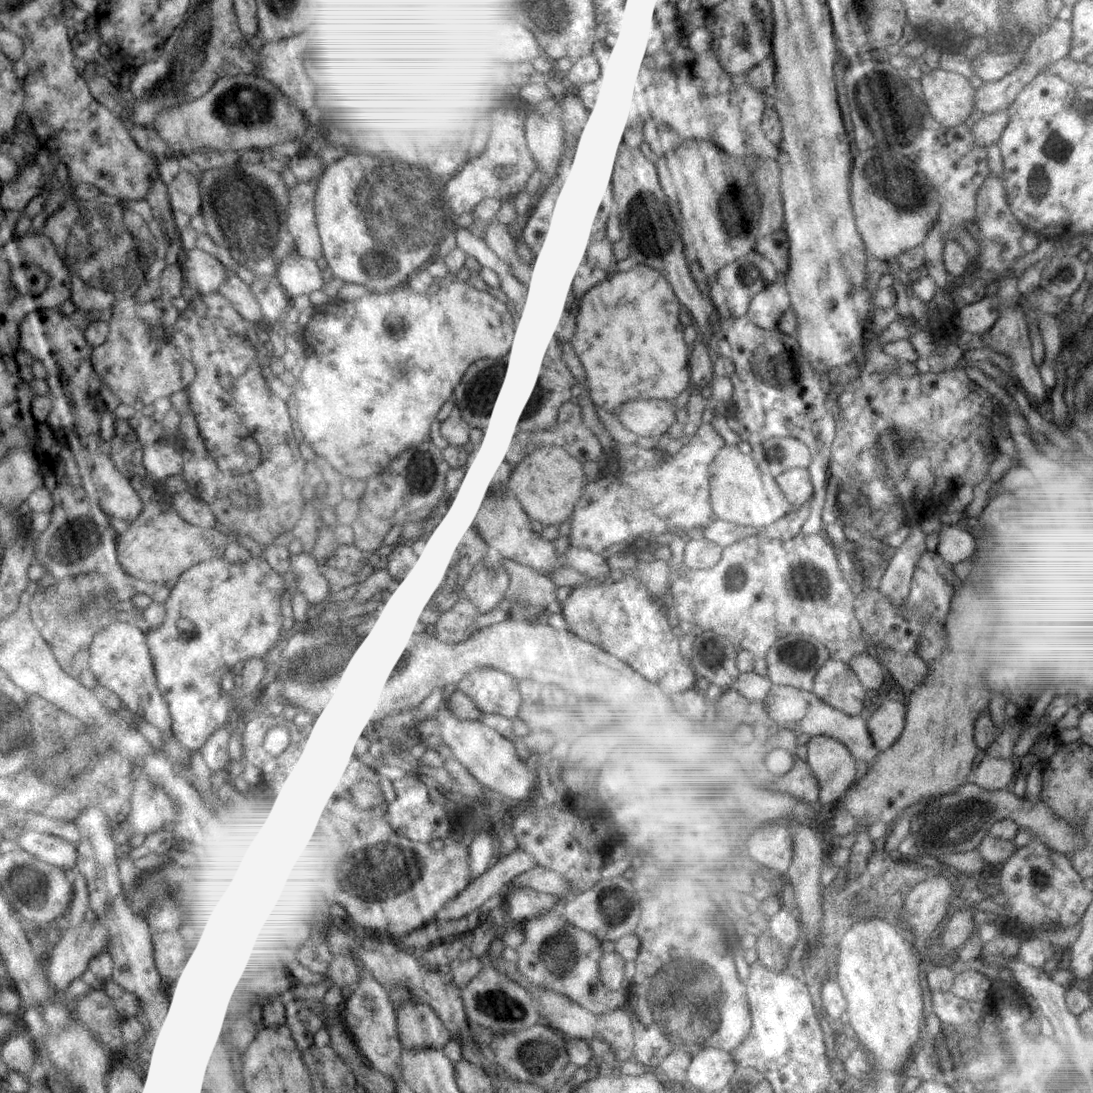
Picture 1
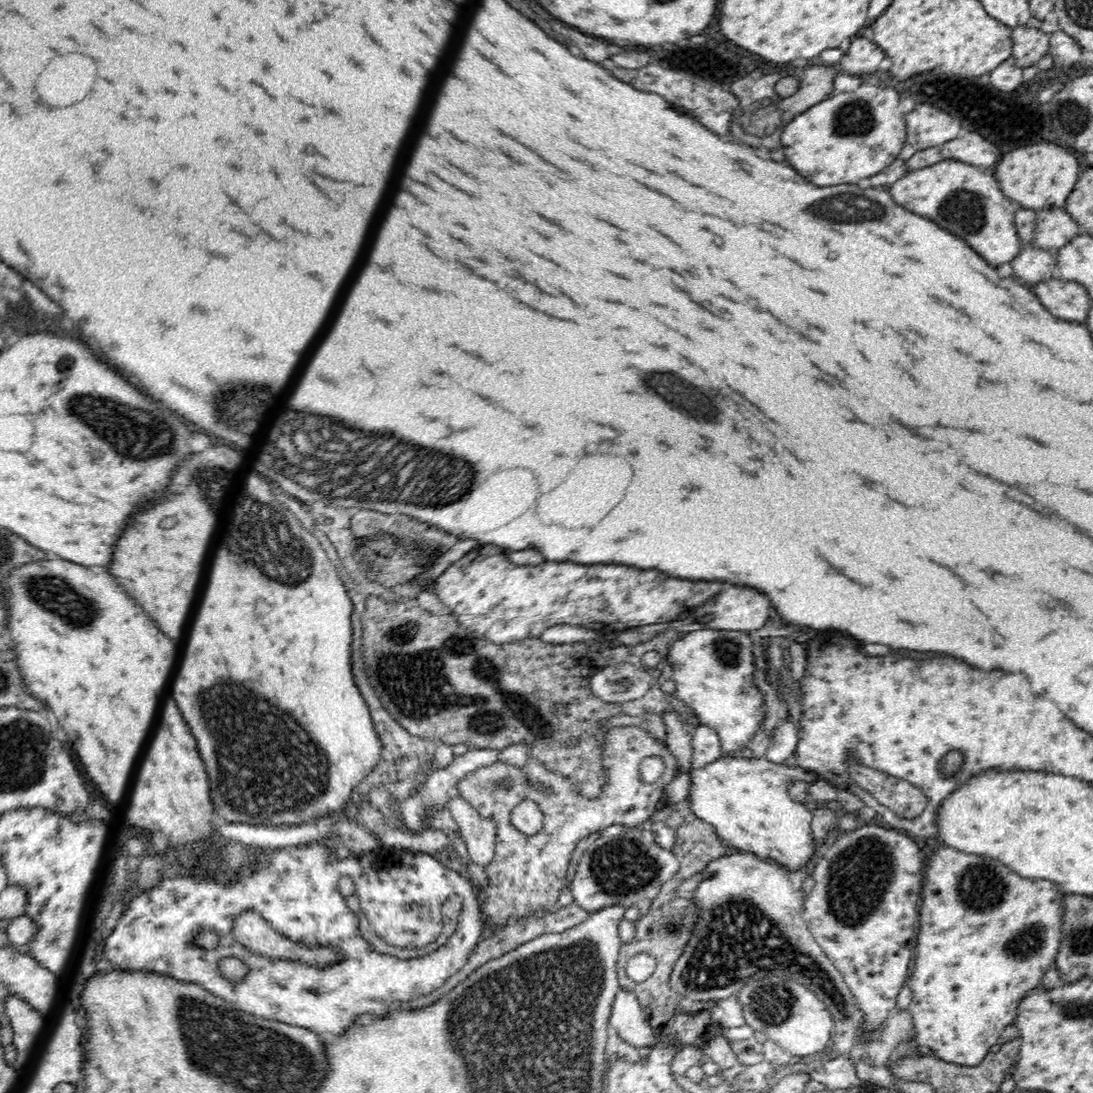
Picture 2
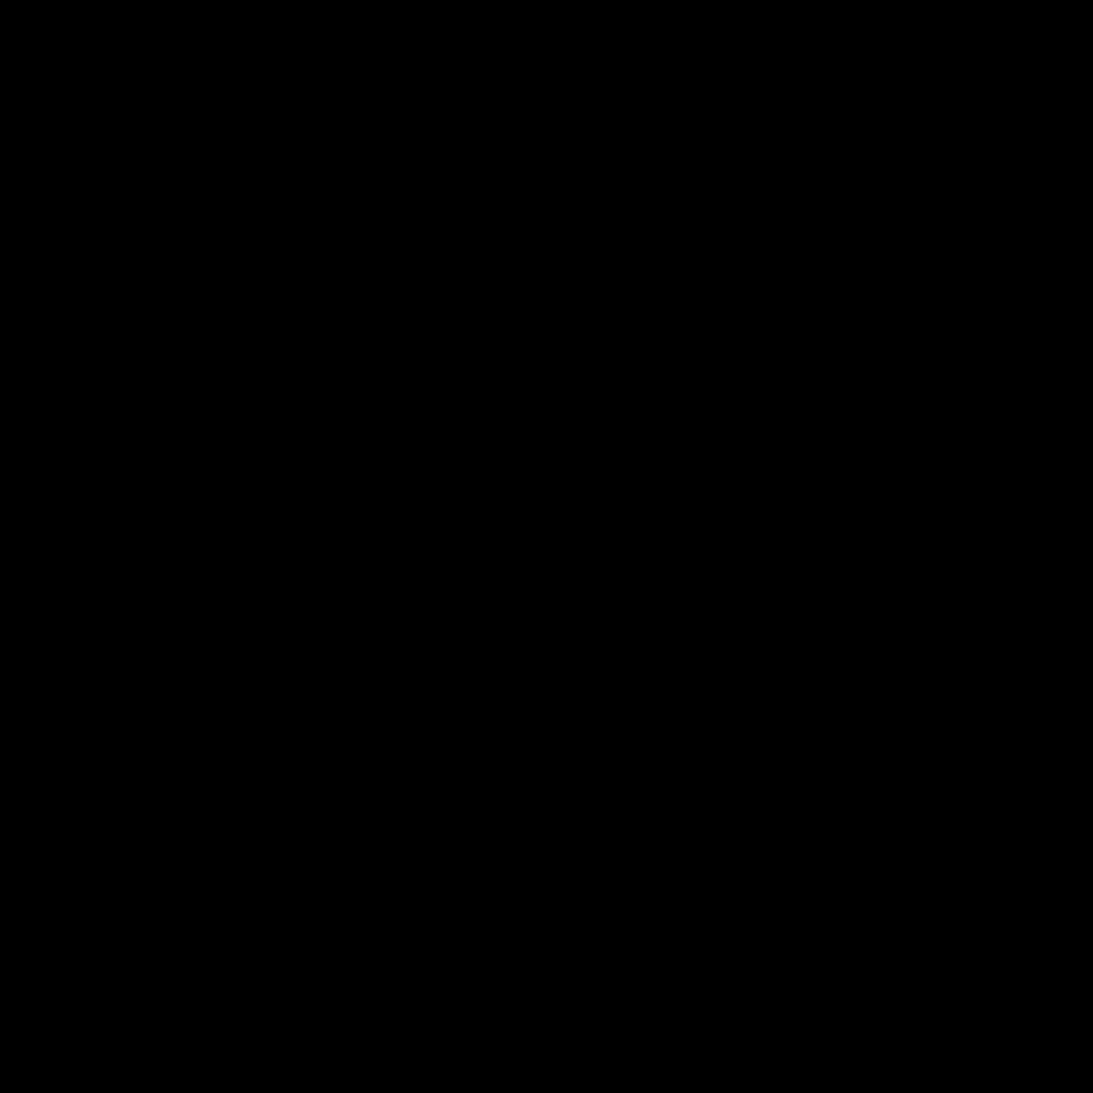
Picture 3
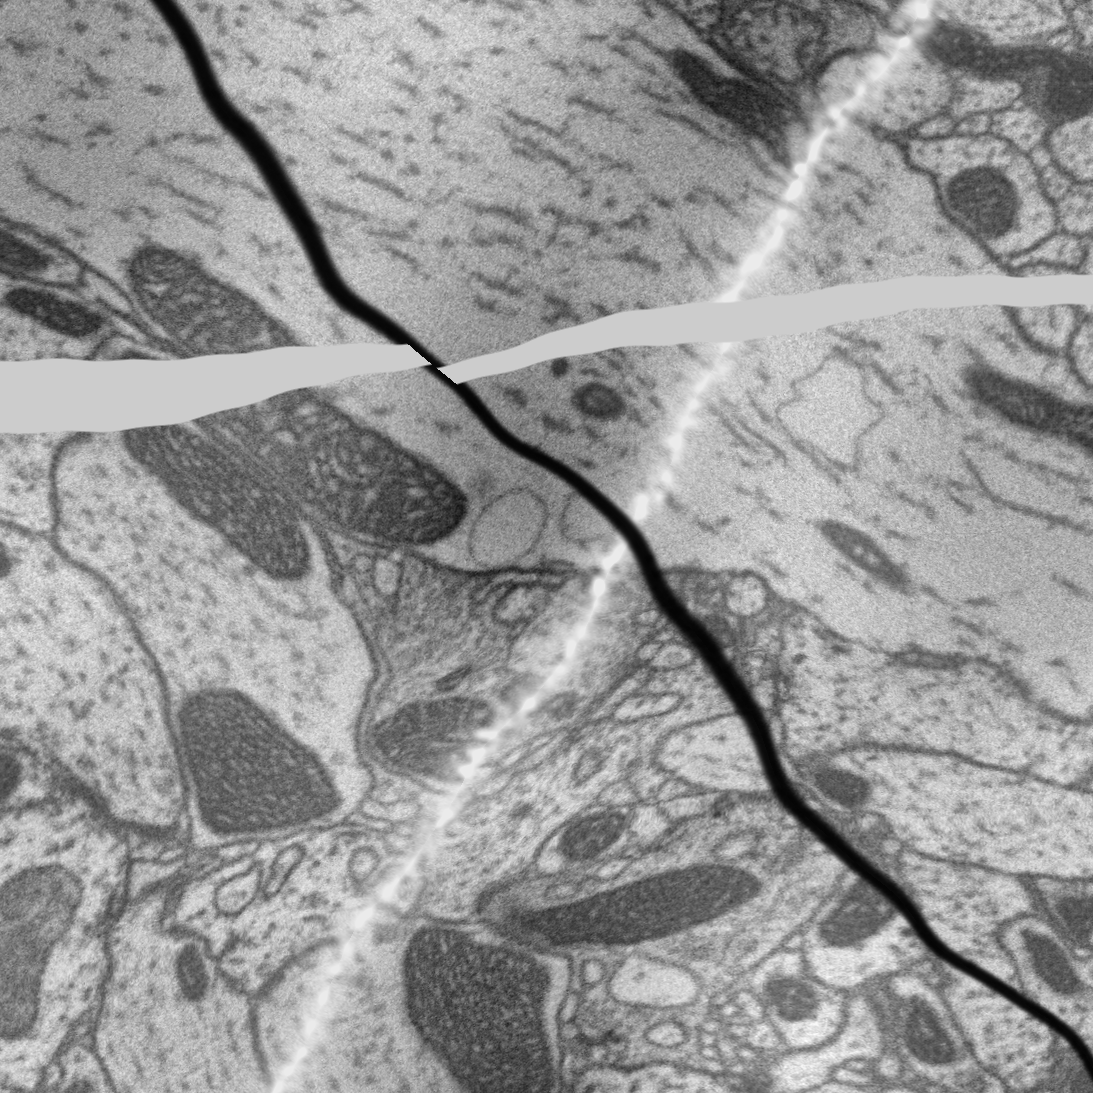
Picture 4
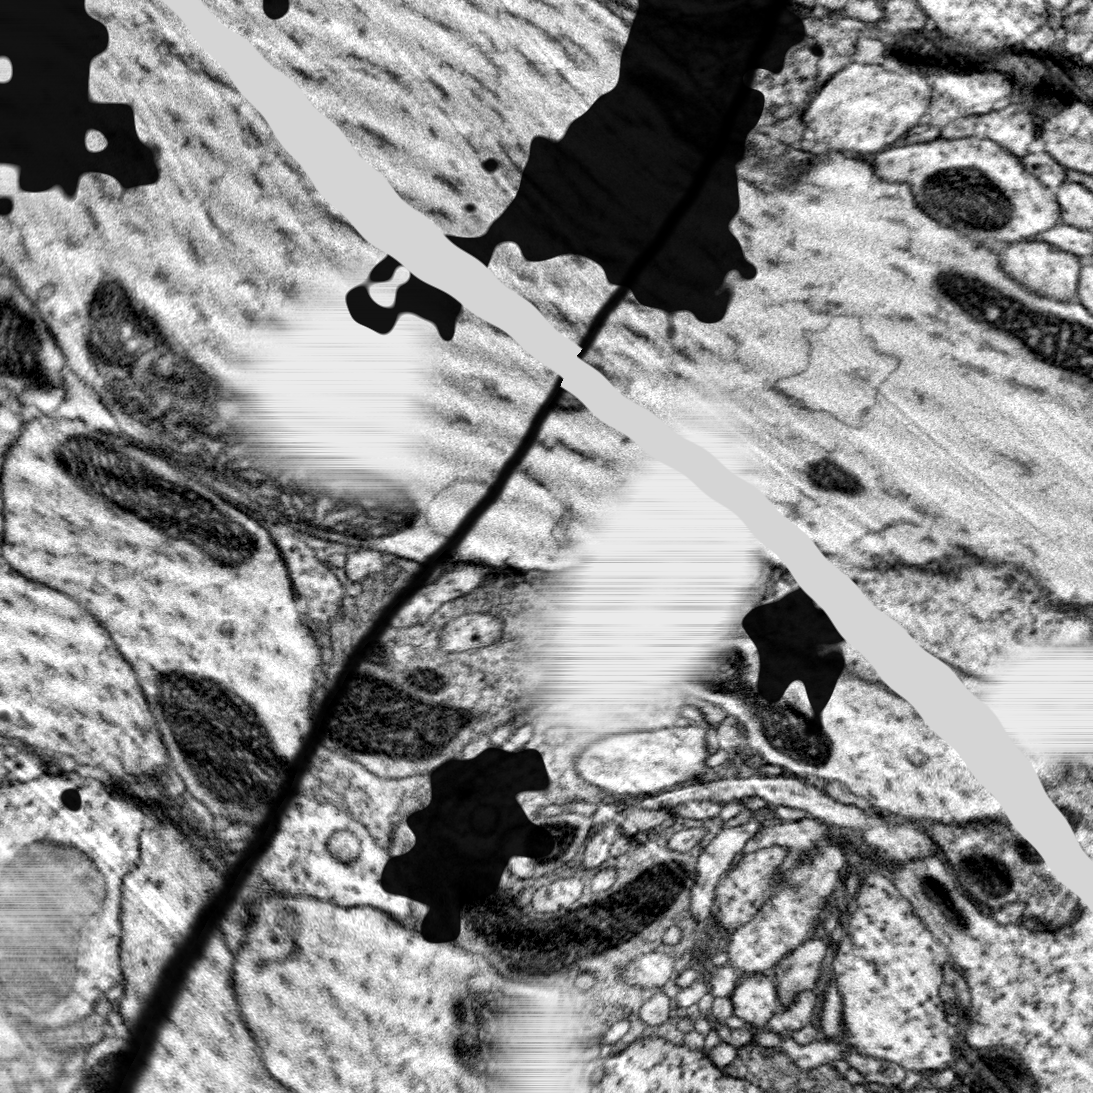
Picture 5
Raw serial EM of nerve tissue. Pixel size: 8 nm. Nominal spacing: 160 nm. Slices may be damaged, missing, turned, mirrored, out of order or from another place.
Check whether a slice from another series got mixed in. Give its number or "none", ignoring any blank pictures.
1

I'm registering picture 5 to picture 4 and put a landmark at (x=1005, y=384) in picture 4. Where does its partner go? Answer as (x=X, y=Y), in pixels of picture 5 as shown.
(x=1025, y=316)

